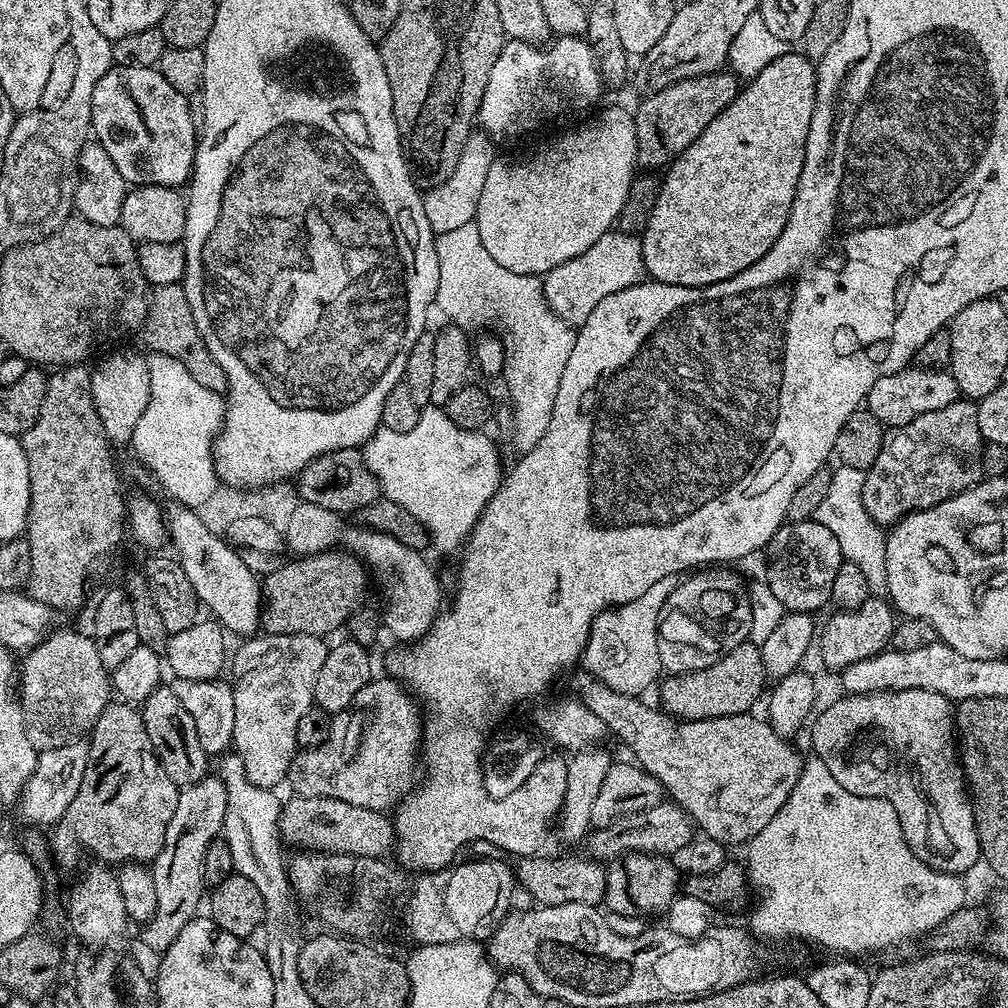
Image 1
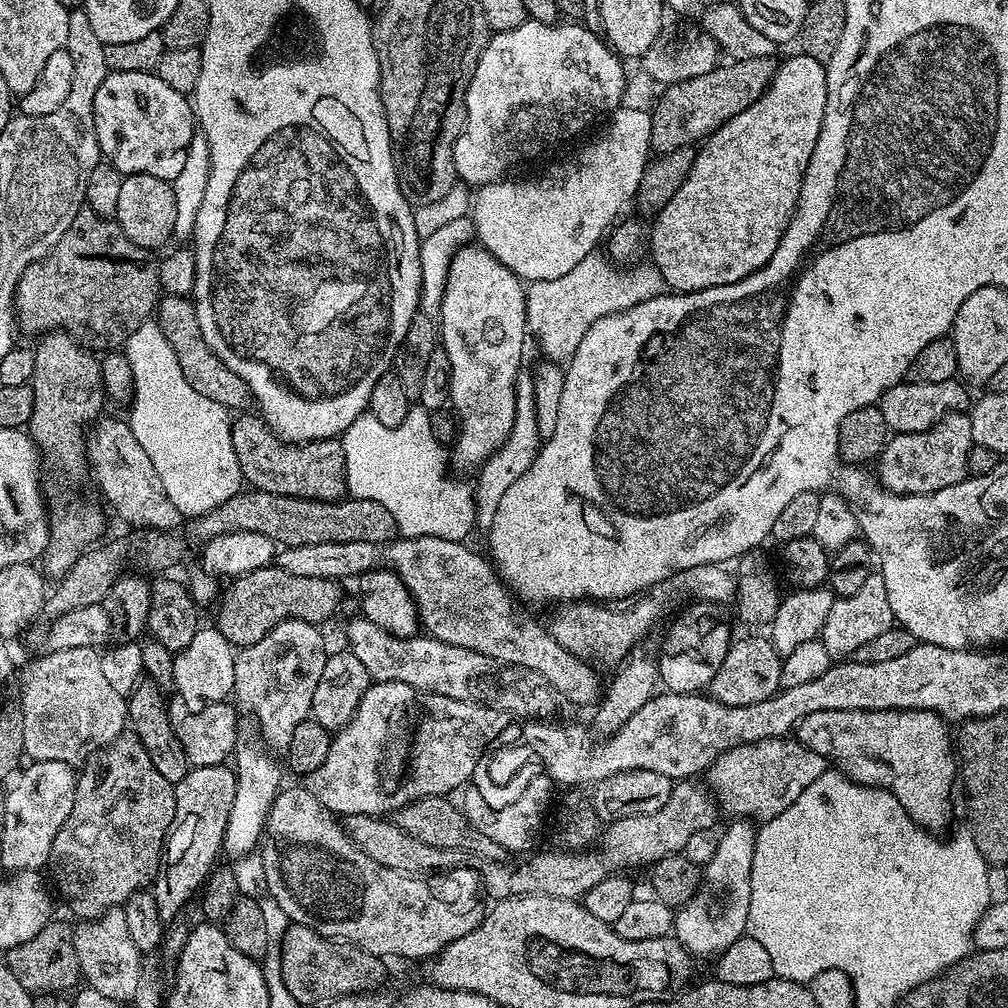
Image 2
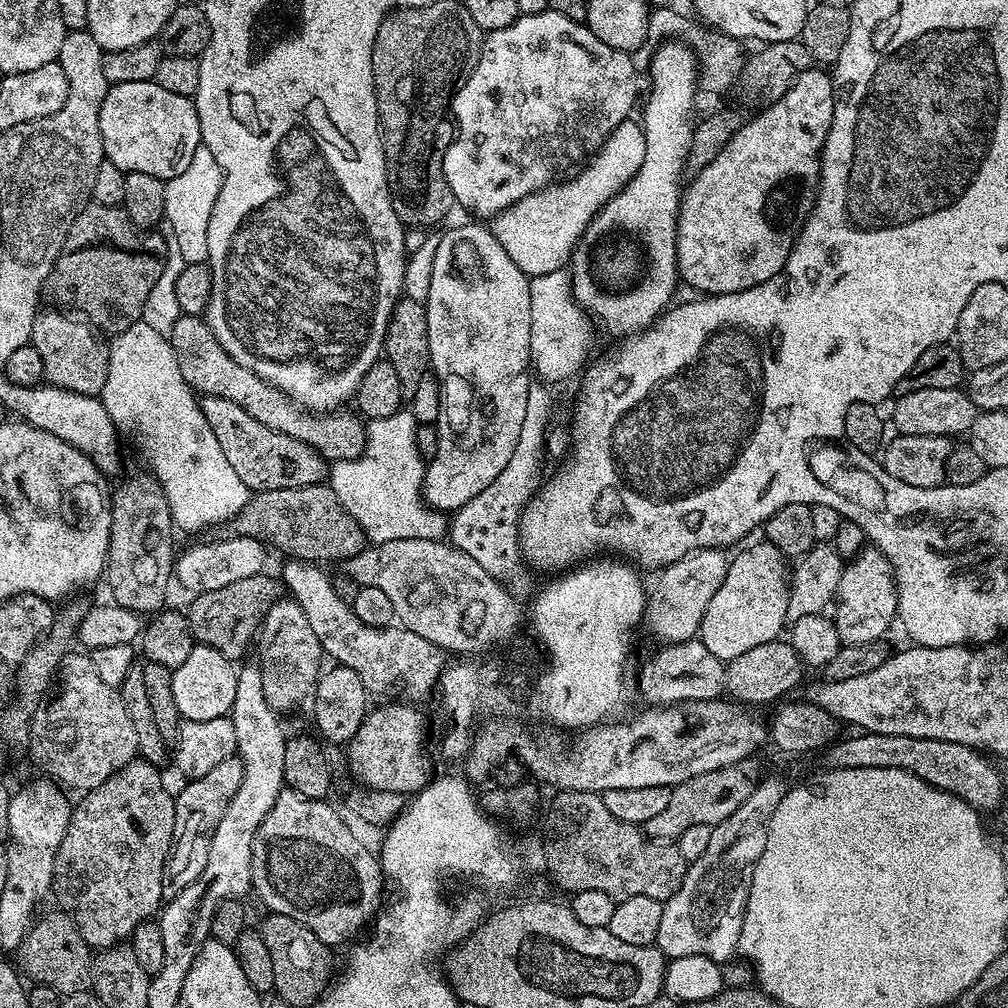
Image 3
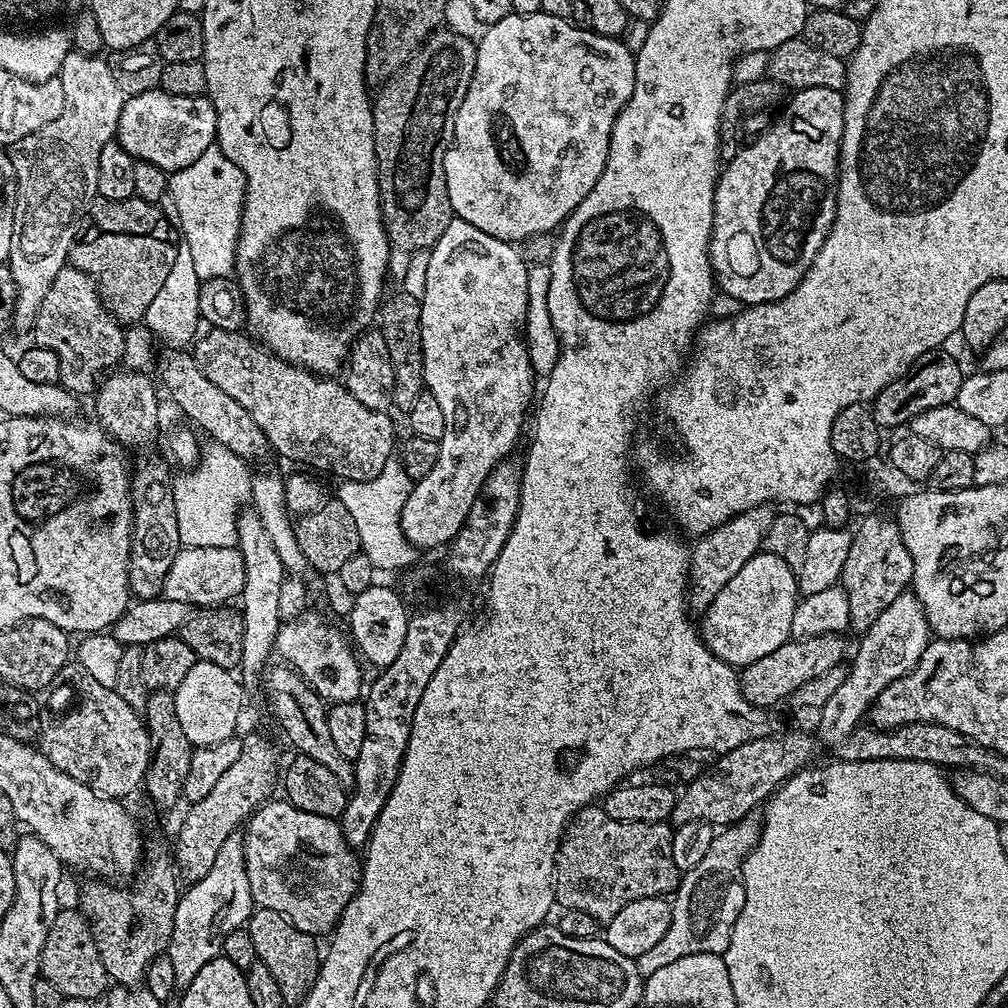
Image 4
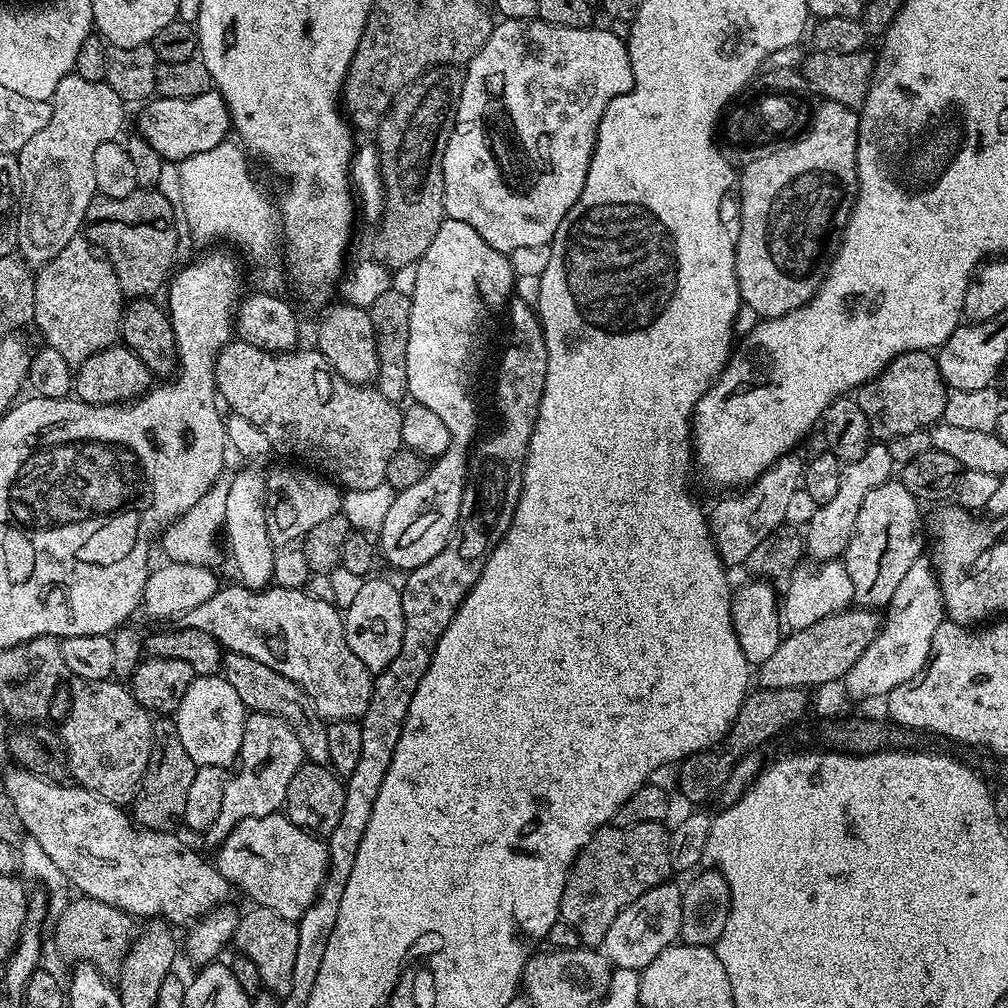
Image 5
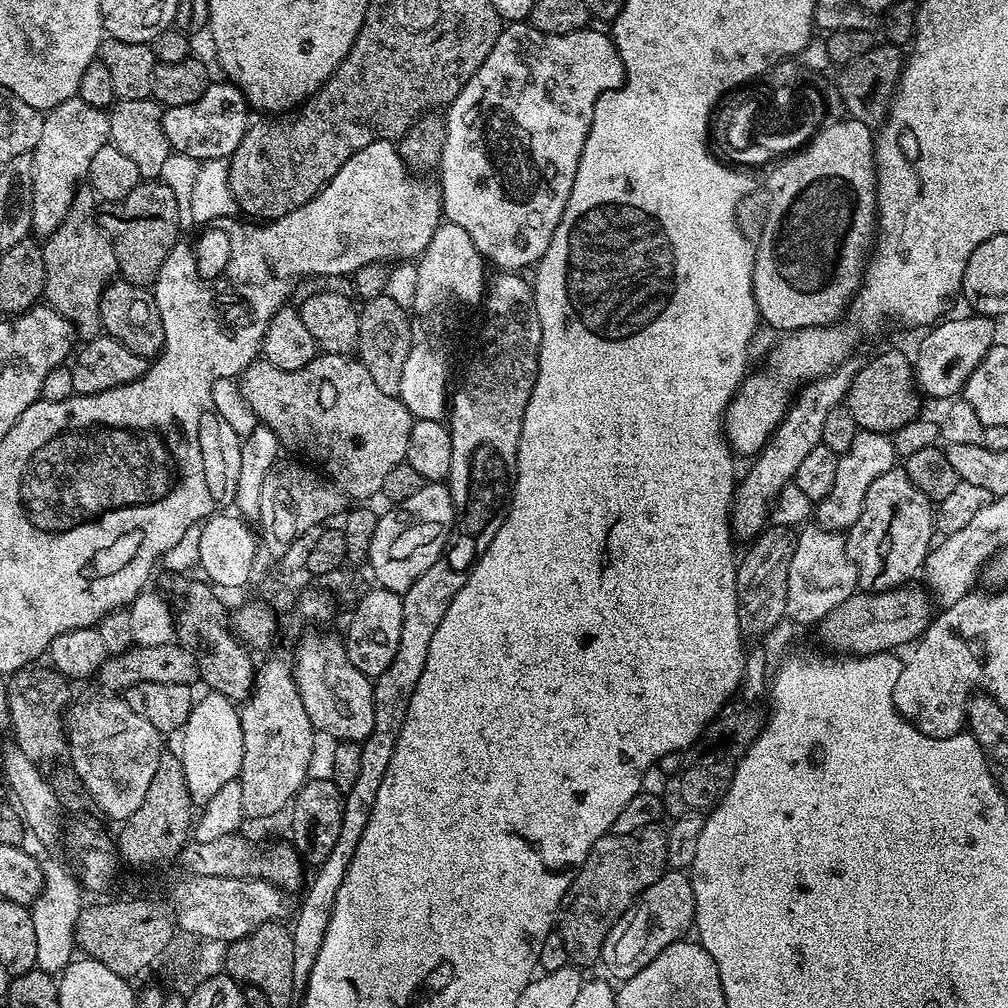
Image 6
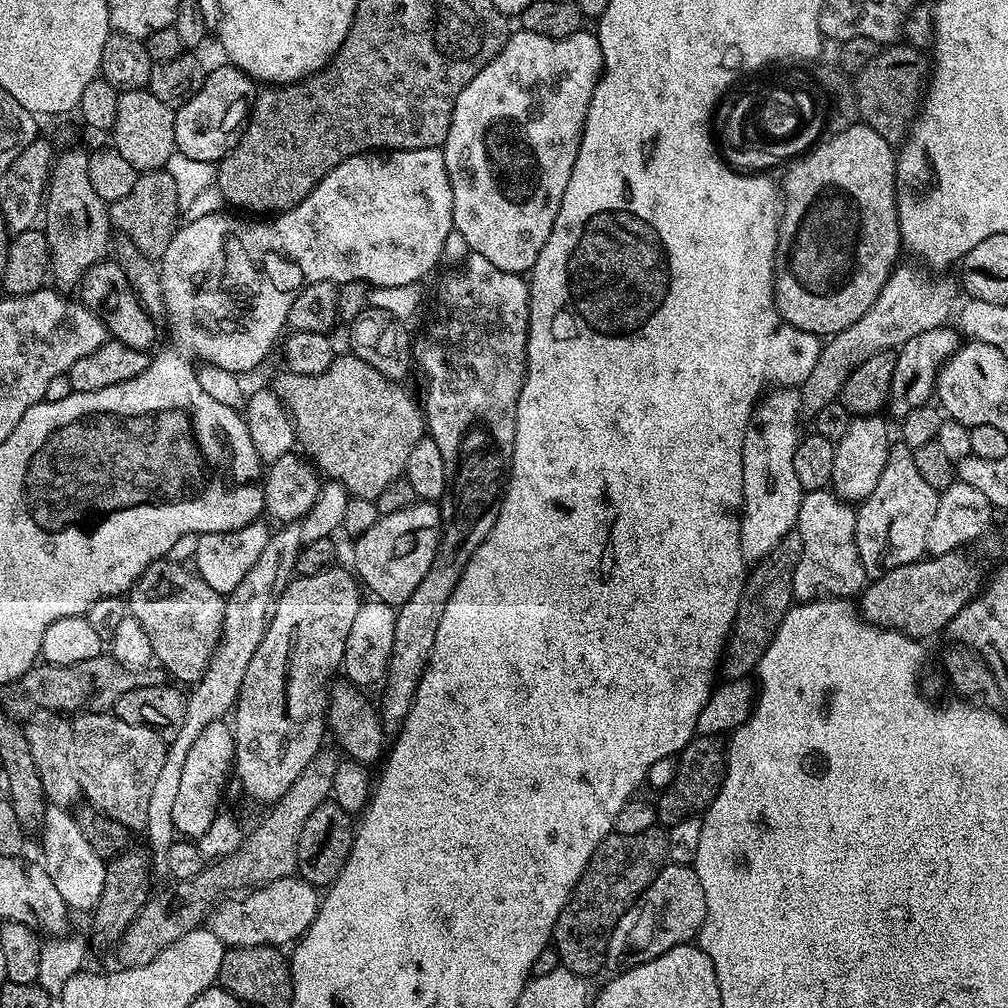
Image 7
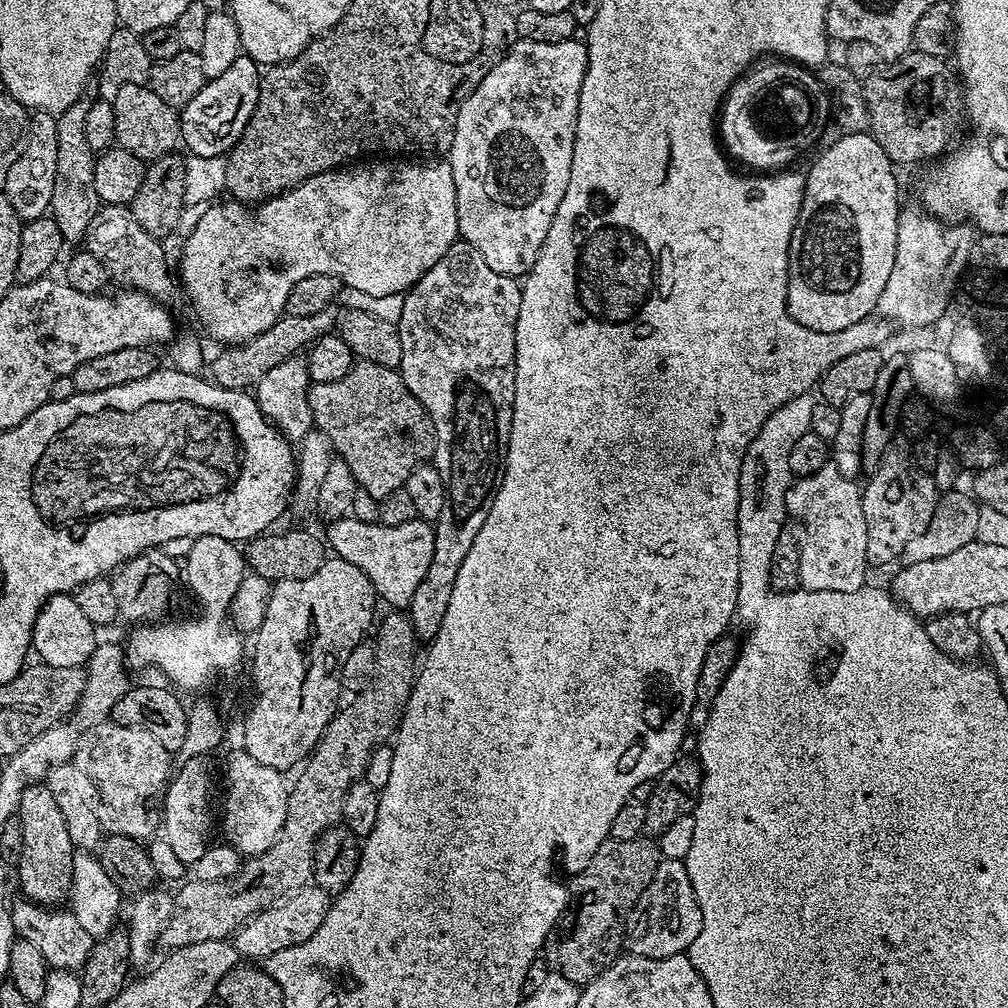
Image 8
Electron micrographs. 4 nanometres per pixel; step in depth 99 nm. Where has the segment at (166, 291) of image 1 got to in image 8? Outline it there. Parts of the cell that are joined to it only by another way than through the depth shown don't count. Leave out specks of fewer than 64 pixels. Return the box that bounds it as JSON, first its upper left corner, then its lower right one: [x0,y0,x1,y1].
[308,360,435,501]

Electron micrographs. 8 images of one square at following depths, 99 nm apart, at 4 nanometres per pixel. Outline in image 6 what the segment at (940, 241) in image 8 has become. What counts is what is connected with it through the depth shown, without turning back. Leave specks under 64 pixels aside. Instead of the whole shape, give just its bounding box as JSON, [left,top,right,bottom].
[731,358,861,542]

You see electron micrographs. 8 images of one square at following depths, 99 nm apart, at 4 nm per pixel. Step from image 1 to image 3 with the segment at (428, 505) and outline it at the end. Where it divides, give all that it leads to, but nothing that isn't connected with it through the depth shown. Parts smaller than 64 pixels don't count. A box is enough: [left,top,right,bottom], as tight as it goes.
[328,408,449,544]

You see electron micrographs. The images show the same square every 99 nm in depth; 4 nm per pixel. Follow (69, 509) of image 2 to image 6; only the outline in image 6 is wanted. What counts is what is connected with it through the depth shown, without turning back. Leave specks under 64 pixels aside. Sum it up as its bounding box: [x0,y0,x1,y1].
[42,187,118,338]

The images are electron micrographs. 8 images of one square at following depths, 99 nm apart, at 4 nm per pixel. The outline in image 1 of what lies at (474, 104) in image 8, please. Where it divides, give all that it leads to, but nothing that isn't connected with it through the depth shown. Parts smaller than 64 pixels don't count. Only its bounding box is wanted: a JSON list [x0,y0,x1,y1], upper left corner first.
[478,36,602,141]

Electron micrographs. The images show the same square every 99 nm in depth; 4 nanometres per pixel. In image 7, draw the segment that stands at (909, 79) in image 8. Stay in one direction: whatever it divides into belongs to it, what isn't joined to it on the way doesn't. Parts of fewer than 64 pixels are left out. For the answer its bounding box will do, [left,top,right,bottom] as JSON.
[854,42,930,146]

